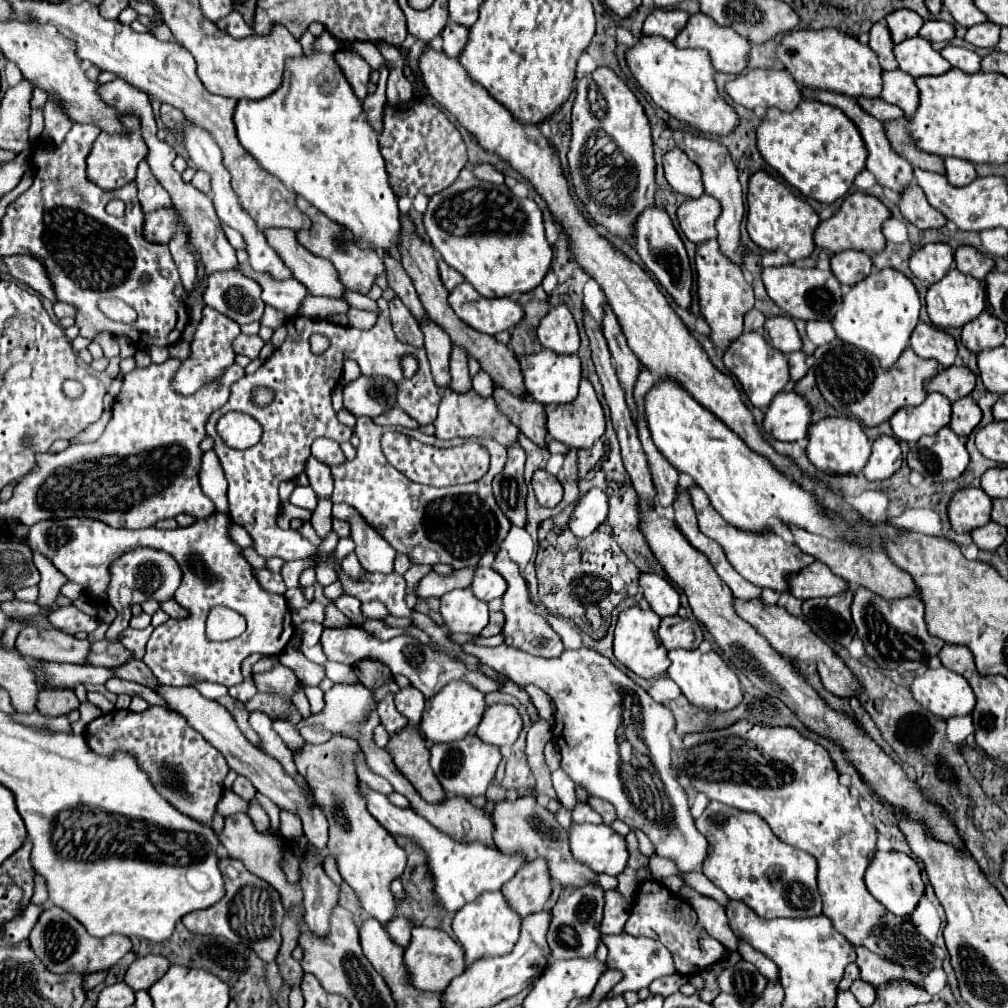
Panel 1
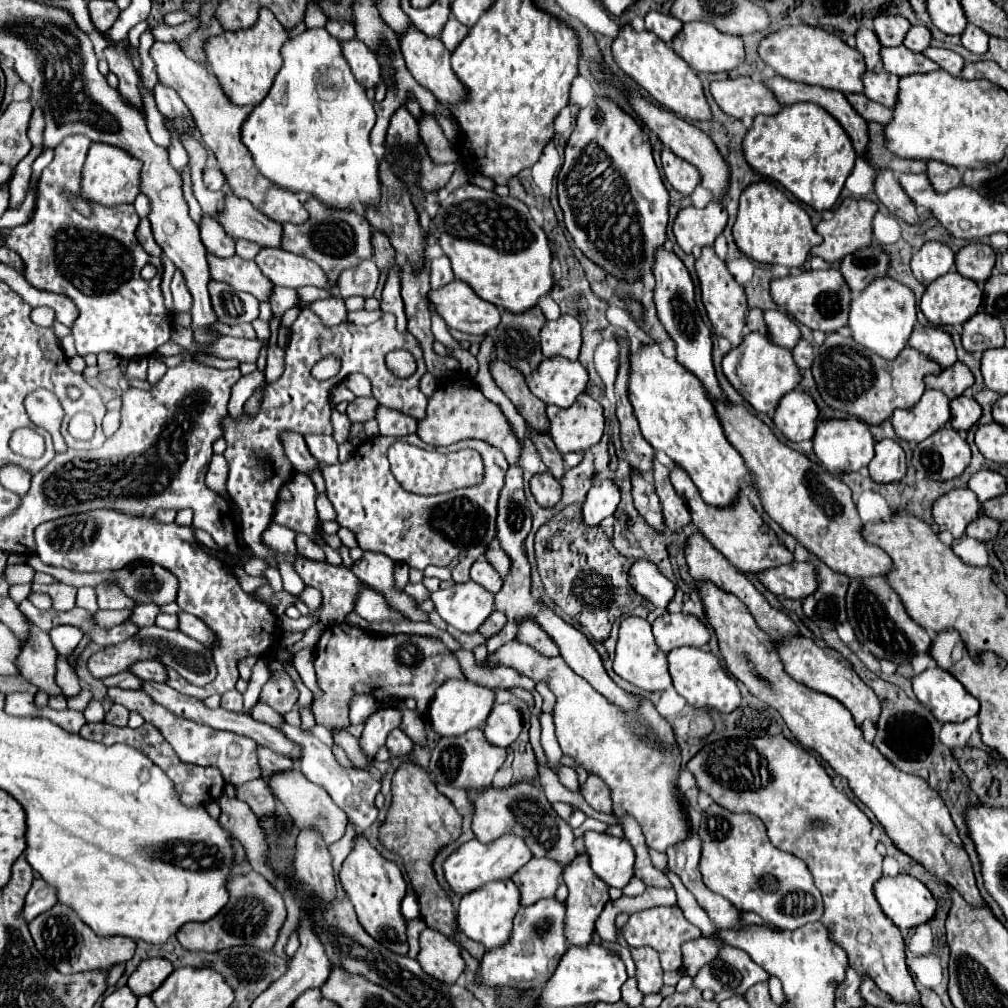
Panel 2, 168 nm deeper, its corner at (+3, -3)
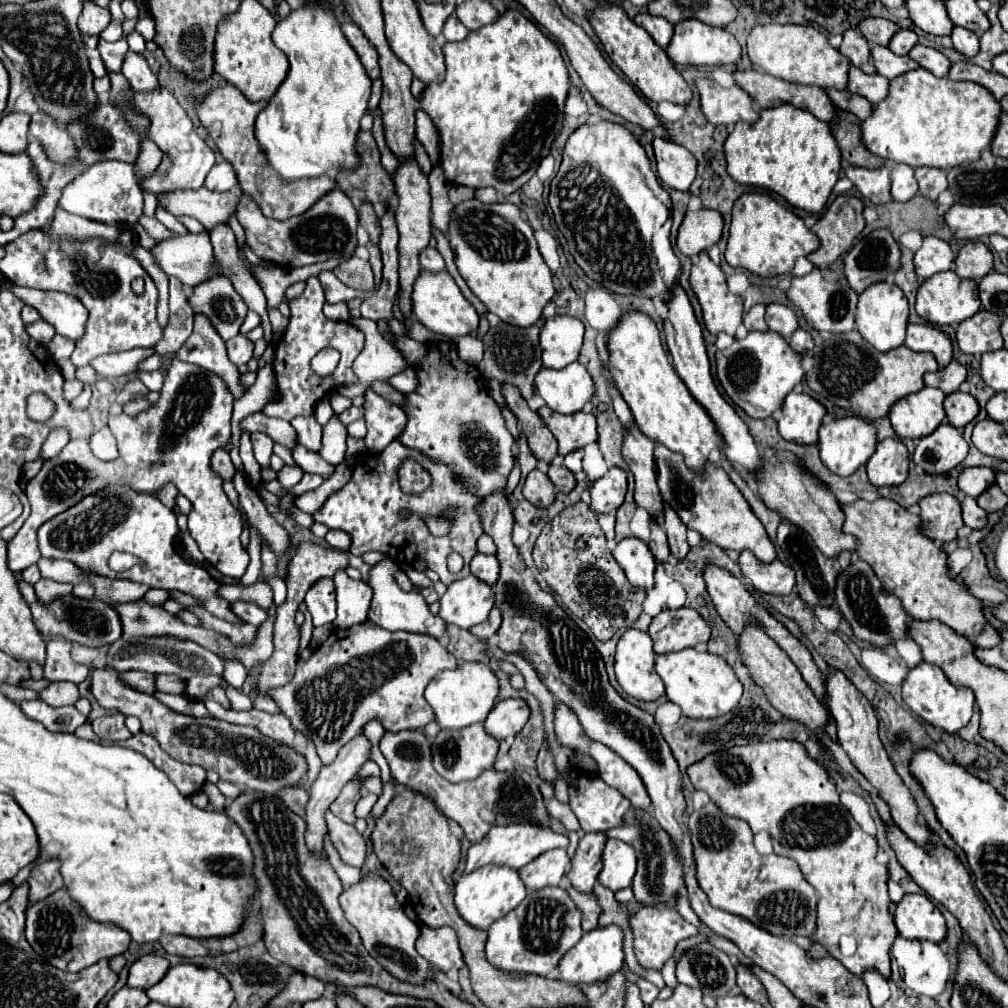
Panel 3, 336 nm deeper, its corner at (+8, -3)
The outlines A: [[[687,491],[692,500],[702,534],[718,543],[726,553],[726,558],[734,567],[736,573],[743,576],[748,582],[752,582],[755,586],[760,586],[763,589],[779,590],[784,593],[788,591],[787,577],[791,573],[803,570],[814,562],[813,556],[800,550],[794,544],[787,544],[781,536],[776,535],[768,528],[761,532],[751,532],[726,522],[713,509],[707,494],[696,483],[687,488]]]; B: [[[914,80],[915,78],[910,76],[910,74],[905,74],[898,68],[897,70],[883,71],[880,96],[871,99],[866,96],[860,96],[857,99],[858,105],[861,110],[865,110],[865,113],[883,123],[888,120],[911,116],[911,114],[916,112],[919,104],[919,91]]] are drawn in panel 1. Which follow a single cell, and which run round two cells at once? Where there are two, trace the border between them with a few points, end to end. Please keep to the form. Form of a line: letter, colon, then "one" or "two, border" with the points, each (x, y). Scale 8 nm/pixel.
A: one
B: two, border (878, 97), (895, 105), (905, 116)

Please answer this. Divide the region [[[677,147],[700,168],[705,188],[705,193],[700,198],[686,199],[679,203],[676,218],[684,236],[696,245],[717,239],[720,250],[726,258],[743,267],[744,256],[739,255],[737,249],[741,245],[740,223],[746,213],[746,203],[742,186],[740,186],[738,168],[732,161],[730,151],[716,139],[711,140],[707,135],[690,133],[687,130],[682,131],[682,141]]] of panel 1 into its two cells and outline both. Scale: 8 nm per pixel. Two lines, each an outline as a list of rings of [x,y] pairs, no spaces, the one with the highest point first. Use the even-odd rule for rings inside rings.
[[[687,130],[682,131],[682,141],[677,147],[683,150],[684,155],[688,156],[700,168],[705,193],[712,196],[712,198],[716,198],[716,201],[721,204],[722,212],[716,222],[717,241],[720,250],[734,264],[743,267],[744,256],[739,255],[737,249],[741,245],[740,223],[746,213],[746,203],[742,186],[740,186],[738,168],[732,161],[730,151],[716,139],[711,140],[707,135],[690,133]]]
[[[704,193],[700,198],[686,199],[676,210],[678,224],[689,242],[696,245],[717,239],[716,222],[722,212],[720,202]]]

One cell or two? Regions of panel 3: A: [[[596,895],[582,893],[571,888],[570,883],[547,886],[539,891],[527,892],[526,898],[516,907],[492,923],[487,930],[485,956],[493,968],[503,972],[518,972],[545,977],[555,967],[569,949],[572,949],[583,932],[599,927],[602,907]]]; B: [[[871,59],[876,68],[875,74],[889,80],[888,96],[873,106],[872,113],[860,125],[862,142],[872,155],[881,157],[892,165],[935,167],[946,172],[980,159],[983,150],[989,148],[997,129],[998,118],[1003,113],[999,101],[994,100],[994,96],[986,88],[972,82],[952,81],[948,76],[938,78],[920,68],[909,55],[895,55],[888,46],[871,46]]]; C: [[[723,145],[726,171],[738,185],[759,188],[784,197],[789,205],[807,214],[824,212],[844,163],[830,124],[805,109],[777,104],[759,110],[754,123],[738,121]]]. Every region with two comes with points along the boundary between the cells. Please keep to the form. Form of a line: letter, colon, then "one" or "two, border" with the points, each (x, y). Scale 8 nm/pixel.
A: two, border (565, 886), (569, 897), (581, 910), (580, 926), (583, 931)
B: two, border (918, 68), (907, 70), (889, 80)
C: one

